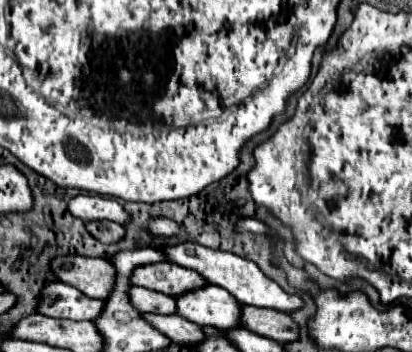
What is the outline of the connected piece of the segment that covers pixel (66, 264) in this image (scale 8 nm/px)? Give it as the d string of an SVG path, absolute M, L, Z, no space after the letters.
M61 256L51 262L55 276L81 290L85 296L107 300L115 288L115 266L105 258Z

